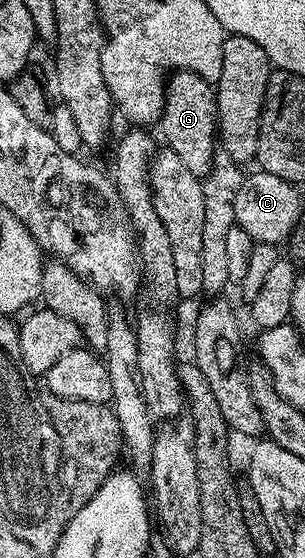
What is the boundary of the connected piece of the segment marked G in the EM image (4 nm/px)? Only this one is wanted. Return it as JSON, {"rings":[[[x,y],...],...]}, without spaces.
{"rings":[[[174,71],[165,85],[165,104],[159,120],[164,146],[183,161],[191,174],[204,177],[213,167],[219,150],[217,130],[217,92],[214,84],[190,71]]]}

